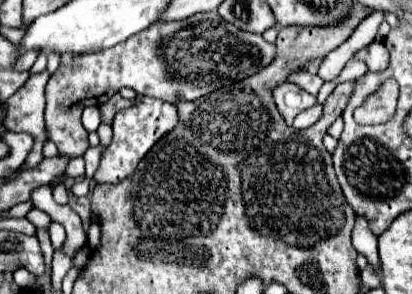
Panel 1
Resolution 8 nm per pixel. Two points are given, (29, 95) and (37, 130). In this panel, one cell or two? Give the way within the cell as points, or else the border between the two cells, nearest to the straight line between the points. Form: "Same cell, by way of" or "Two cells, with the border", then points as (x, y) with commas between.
Same cell, by way of (37, 115)

